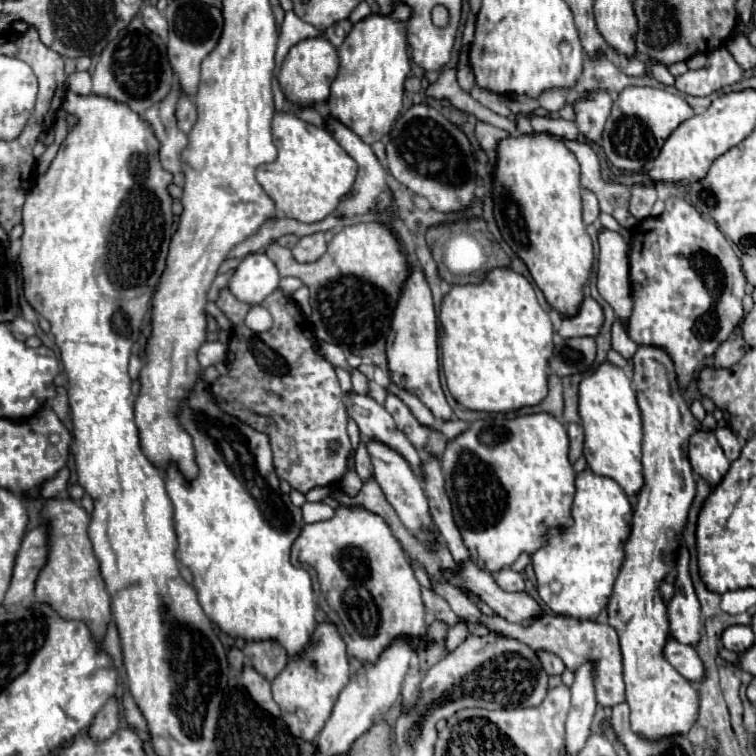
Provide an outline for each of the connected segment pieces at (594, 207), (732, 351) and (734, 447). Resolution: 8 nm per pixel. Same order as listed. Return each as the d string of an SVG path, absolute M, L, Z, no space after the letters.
M583 189L583 223L585 225L591 225L597 221L599 217L599 201L595 197L595 193L591 193L589 189Z
M733 335L727 341L723 341L723 345L719 345L719 349L713 355L711 367L713 369L727 369L727 367L735 365L735 361L739 361L747 349L749 347L745 345L745 341L739 335Z
M719 427L715 431L715 437L717 437L719 445L723 447L727 459L729 461L735 461L735 457L739 457L739 453L741 453L741 443L739 443L737 435L729 427Z

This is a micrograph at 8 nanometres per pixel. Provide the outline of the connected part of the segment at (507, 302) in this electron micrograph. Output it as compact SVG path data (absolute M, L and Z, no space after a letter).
M495 267L481 283L453 285L443 297L441 311L441 365L447 387L457 403L467 409L499 413L537 405L547 395L547 365L553 353L553 329L549 315L541 309L533 285L511 267Z

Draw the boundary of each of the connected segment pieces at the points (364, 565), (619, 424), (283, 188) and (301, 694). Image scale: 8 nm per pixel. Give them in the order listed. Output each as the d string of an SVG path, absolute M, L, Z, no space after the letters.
M363 507L337 509L333 519L305 525L293 549L297 549L299 563L307 563L317 571L319 585L321 585L321 591L325 593L327 603L335 609L347 633L355 641L355 647L349 649L355 659L375 661L395 637L407 633L419 639L427 633L425 621L423 621L425 607L421 601L421 585L417 583L413 569L407 563L405 551L401 549L399 541L391 535L391 529L379 515L369 513Z
M603 361L589 377L579 383L579 417L585 431L583 455L593 473L617 481L629 497L643 485L641 467L641 413L629 377L621 367Z
M277 111L273 117L273 139L279 157L257 169L257 181L275 201L277 211L303 223L315 223L331 215L339 205L339 199L349 193L355 181L355 161L325 127L315 127L287 111Z
M331 621L319 623L313 633L311 649L305 649L297 661L289 659L287 667L271 681L273 699L281 709L281 719L289 725L295 737L305 741L317 739L323 725L327 723L331 709L337 701L339 691L349 681L349 657L345 641Z

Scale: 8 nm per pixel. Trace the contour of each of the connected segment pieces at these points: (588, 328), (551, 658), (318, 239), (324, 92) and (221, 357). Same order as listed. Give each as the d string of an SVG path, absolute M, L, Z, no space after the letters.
M585 297L575 315L563 317L559 335L563 339L585 337L585 335L595 337L599 333L599 329L601 329L601 323L603 323L603 311L601 311L599 303L593 297Z
M537 651L537 657L541 659L541 665L545 669L547 675L561 675L565 665L561 661L561 657L557 657L555 653L549 653L549 651Z
M313 233L307 237L301 237L299 243L291 249L293 257L299 263L311 263L317 261L327 249L327 241L325 241L325 233Z
M325 37L303 39L287 53L279 71L279 83L291 105L317 105L329 99L329 87L337 75L337 69L339 55L329 39Z
M213 341L213 343L203 343L201 345L201 349L197 353L197 359L199 359L201 369L205 369L213 363L225 361L225 355L227 355L227 345L223 345L219 341Z

